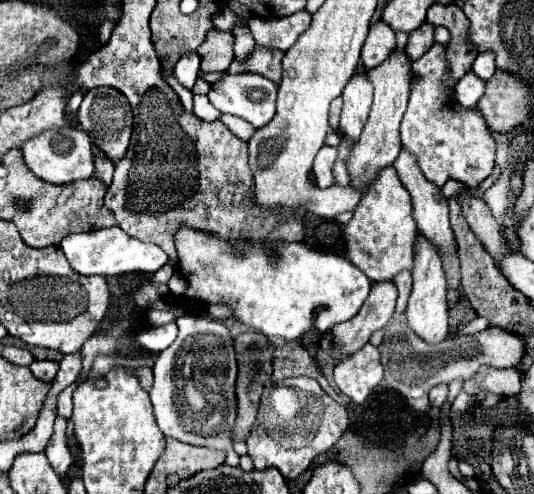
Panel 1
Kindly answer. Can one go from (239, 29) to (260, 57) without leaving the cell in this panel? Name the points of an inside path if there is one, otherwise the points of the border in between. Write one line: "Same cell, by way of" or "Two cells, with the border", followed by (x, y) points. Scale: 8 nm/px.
Two cells, with the border (235, 57), (243, 59), (243, 57), (246, 57), (250, 52), (252, 52), (253, 47), (256, 45)

